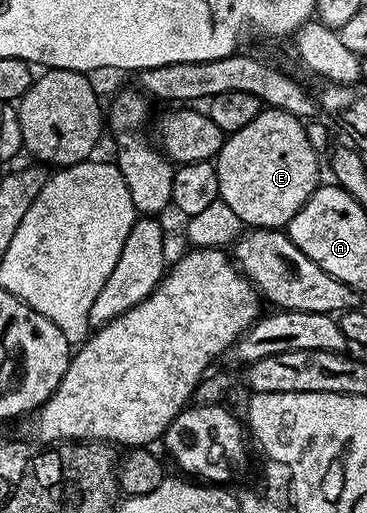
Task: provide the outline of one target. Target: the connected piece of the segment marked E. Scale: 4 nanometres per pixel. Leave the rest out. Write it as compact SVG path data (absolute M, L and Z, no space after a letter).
M265 108L253 121L246 123L246 127L231 134L220 148L220 154L214 158L218 171L220 200L234 210L234 215L242 218L245 226L261 229L280 229L287 226L292 216L308 202L308 196L318 188L318 154L314 147L310 147L310 139L304 127L305 122L299 117L284 113L280 109Z

